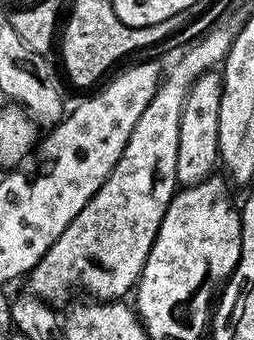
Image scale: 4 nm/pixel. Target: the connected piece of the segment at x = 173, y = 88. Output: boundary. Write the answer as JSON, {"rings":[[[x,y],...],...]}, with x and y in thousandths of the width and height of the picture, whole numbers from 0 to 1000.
{"rings":[[[886,65],[854,68],[846,76],[823,82],[783,118],[736,132],[736,138],[705,156],[705,162],[713,159],[709,179],[701,179],[665,212],[657,203],[654,221],[634,232],[622,265],[606,276],[606,288],[591,288],[591,312],[575,312],[575,324],[559,324],[559,347],[543,347],[543,371],[528,371],[528,394],[512,394],[512,418],[496,418],[496,441],[480,441],[480,465],[465,465],[465,476],[449,488],[433,524],[417,524],[417,535],[402,535],[386,571],[370,571],[370,582],[354,582],[354,594],[339,594],[339,606],[323,606],[323,621],[307,629],[307,641],[291,641],[291,653],[276,653],[276,665],[260,665],[260,676],[244,676],[244,688],[220,703],[213,724],[197,724],[197,735],[181,735],[181,747],[150,771],[150,782],[134,782],[134,794],[110,803],[102,832],[126,844],[114,847],[122,868],[142,871],[157,882],[185,882],[193,888],[252,882],[280,865],[283,844],[291,844],[299,832],[315,832],[319,841],[362,868],[350,874],[374,876],[382,885],[472,888],[492,879],[488,868],[496,868],[500,859],[508,868],[508,862],[531,850],[535,838],[551,832],[551,809],[583,768],[583,750],[598,732],[598,718],[614,709],[614,691],[630,674],[638,641],[669,606],[677,579],[689,576],[701,562],[701,544],[693,538],[693,491],[701,488],[701,382],[709,379],[709,362],[717,359],[724,303],[740,285],[740,271],[756,259],[756,238],[776,235],[799,212],[831,212],[862,203],[870,191],[878,191],[937,91],[925,68],[917,74],[882,68]]]}

